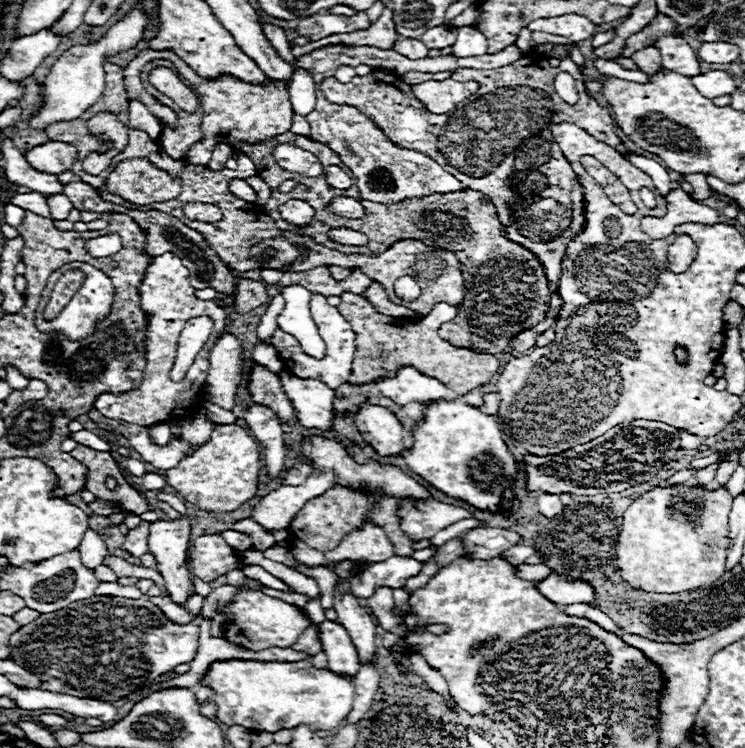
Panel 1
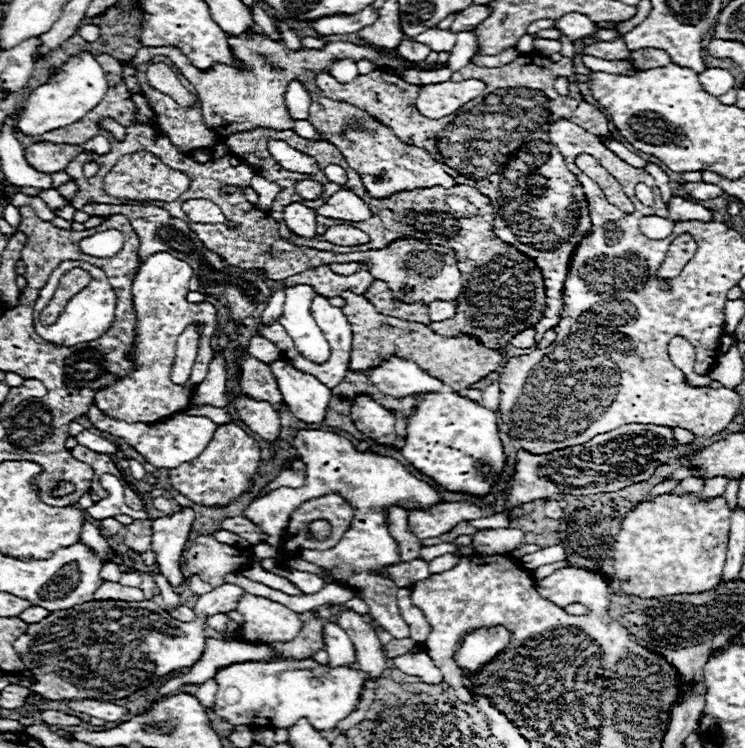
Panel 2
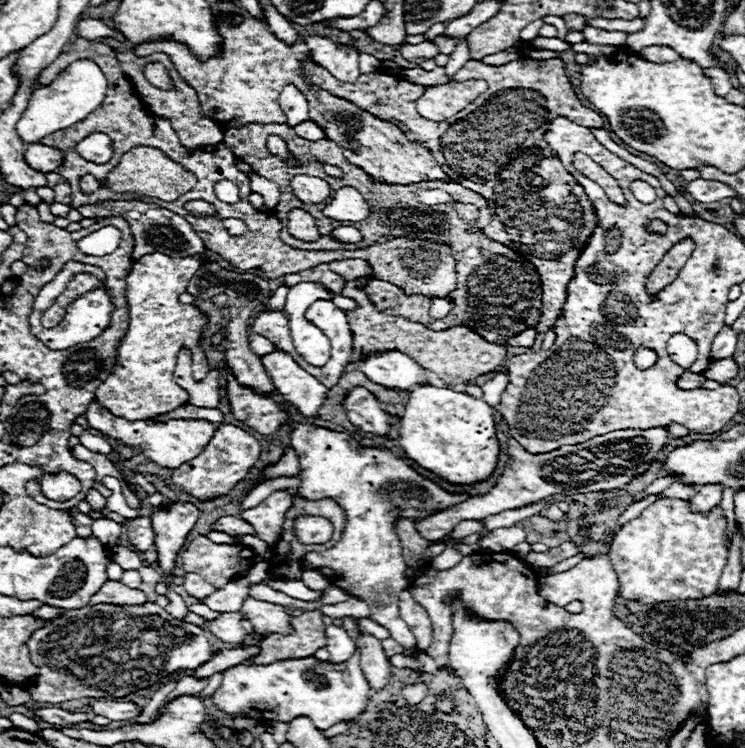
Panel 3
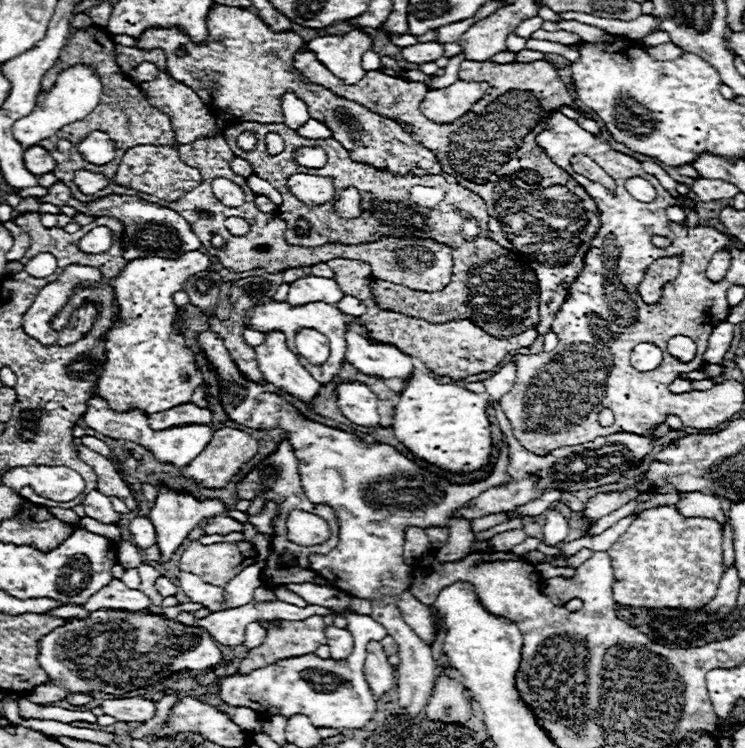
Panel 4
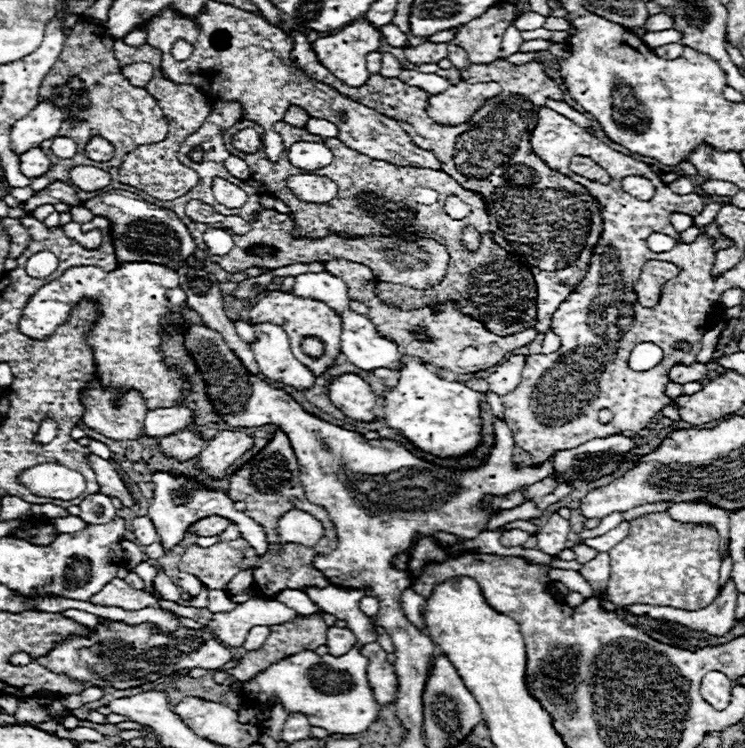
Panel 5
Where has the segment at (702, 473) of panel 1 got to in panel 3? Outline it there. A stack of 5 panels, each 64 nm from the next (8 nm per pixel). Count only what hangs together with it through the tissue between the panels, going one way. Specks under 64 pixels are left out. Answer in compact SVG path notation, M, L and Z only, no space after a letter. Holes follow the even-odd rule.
M675 482L671 487L666 488L659 498L675 498L681 500L689 500L694 494L696 494L697 488L694 486L686 486L682 483Z

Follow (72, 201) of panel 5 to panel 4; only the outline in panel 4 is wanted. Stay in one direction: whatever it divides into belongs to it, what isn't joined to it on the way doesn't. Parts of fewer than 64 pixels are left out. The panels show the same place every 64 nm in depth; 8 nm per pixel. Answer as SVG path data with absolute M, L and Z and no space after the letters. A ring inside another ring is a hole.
M56 182L56 184L52 184L52 186L48 188L48 194L46 194L46 196L40 196L40 198L36 198L36 200L38 200L38 202L52 202L52 204L56 204L56 206L62 206L62 204L68 204L70 198L72 198L70 188L68 188L66 184L62 184L62 182ZM124 194L124 196L106 196L106 198L92 200L92 202L78 202L78 212L90 214L90 216L114 216L116 220L120 220L124 224L124 236L120 244L124 248L122 256L126 260L138 260L146 256L160 256L160 258L176 260L182 254L198 250L202 246L198 236L192 232L190 224L182 216L178 216L178 212L156 206L138 196Z

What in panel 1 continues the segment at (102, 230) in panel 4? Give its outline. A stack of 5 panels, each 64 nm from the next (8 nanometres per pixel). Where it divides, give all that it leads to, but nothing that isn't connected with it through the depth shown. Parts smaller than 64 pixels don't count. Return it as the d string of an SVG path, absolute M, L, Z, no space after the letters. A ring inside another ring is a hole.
M106 234L106 236L98 236L86 242L86 250L96 256L96 258L106 258L112 256L116 252L120 252L122 248L122 240L118 234Z

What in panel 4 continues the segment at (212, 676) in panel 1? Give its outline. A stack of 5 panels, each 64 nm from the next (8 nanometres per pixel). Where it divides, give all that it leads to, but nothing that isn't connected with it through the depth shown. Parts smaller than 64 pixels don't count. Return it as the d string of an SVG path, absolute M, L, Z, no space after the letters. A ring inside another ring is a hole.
M292 584L282 588L300 594L308 604L324 606L334 612L340 612L348 620L350 624L348 630L354 636L352 654L346 660L332 660L332 658L322 660L316 654L304 654L304 656L278 660L266 668L258 668L250 672L248 676L234 674L222 682L220 698L232 706L248 706L256 710L258 716L264 716L264 718L272 714L282 714L286 718L294 714L306 714L316 728L338 728L338 730L364 728L376 712L376 700L362 670L366 660L366 644L372 640L380 642L382 636L386 636L388 632L370 616L348 612L348 606L354 600L354 596L334 586Z

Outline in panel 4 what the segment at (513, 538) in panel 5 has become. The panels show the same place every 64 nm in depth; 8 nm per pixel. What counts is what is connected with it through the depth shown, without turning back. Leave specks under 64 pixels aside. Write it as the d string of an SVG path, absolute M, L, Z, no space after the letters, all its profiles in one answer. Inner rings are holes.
M510 530L510 532L500 532L492 538L492 544L496 546L496 550L500 552L510 552L516 544L524 542L528 536L524 530Z

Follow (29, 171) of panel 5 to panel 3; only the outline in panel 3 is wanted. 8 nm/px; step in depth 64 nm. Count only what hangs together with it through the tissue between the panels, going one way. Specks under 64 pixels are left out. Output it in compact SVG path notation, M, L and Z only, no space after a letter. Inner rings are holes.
M28 144L26 148L26 164L36 172L54 172L62 164L62 156L54 148L46 148L44 144Z

